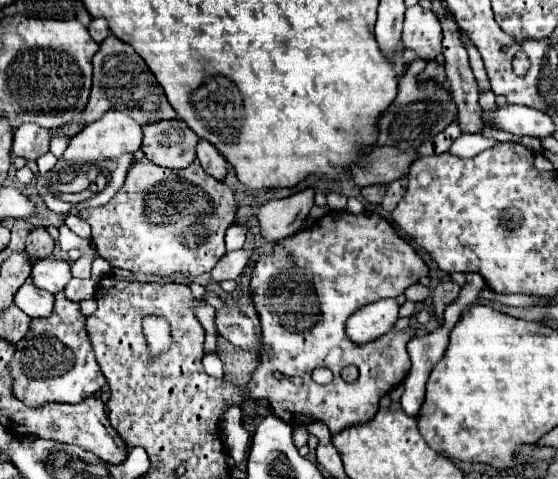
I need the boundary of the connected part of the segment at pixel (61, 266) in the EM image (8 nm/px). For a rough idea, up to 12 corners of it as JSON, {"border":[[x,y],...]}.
{"border":[[36,260],[32,280],[38,288],[60,292],[72,272],[66,260]]}

